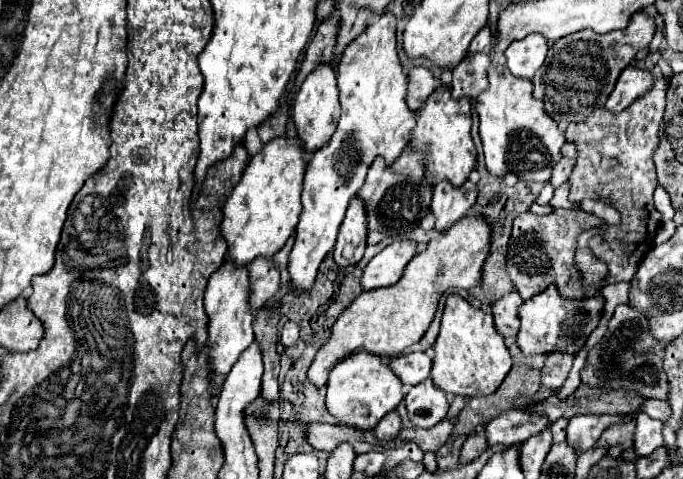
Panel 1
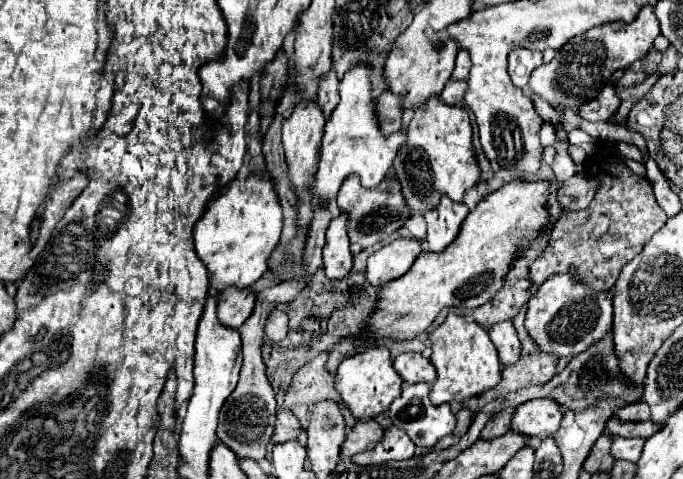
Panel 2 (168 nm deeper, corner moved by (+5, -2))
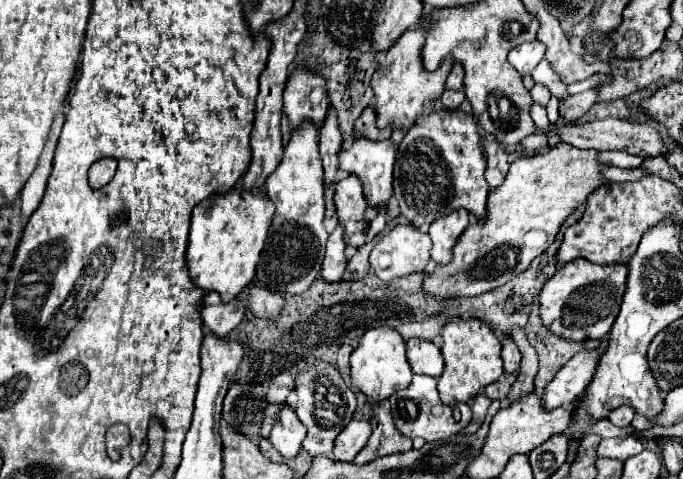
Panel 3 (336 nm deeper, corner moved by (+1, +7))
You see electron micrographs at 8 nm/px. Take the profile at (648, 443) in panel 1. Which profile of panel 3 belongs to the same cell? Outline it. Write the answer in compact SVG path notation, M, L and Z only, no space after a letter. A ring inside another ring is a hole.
M635 436L629 438L609 438L603 440L597 448L597 456L599 458L617 458L617 460L627 460L635 454L639 454L643 450L643 442Z

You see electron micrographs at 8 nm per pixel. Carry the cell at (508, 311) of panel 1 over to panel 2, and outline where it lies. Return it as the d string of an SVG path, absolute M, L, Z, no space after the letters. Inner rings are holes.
M499 323L499 327L489 331L491 341L495 343L497 351L499 351L499 359L503 367L513 367L519 361L521 355L521 343L517 339L517 331L513 327L513 323Z

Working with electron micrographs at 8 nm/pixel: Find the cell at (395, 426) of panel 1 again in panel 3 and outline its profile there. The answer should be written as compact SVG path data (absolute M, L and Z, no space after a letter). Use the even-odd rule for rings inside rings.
M351 420L335 440L333 460L351 462L357 456L357 452L367 444L369 436L371 424L367 420Z

